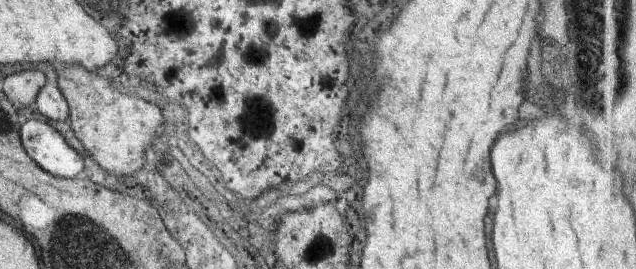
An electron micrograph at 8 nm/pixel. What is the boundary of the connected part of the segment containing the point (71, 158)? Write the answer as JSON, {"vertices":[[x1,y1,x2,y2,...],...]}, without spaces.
{"vertices":[[27,119,20,126,18,135,28,157,34,159,44,171,64,179,84,175,84,159,45,121]]}

